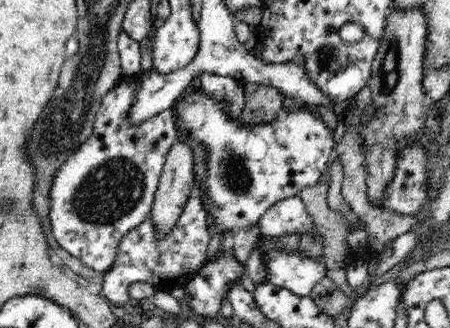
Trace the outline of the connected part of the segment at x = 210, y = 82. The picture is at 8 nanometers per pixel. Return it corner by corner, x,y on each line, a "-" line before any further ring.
200,73
198,75
200,86
208,95
216,99
225,99
229,101
227,111
236,117
241,115
245,109
245,87
243,82
231,78
223,78
214,73

